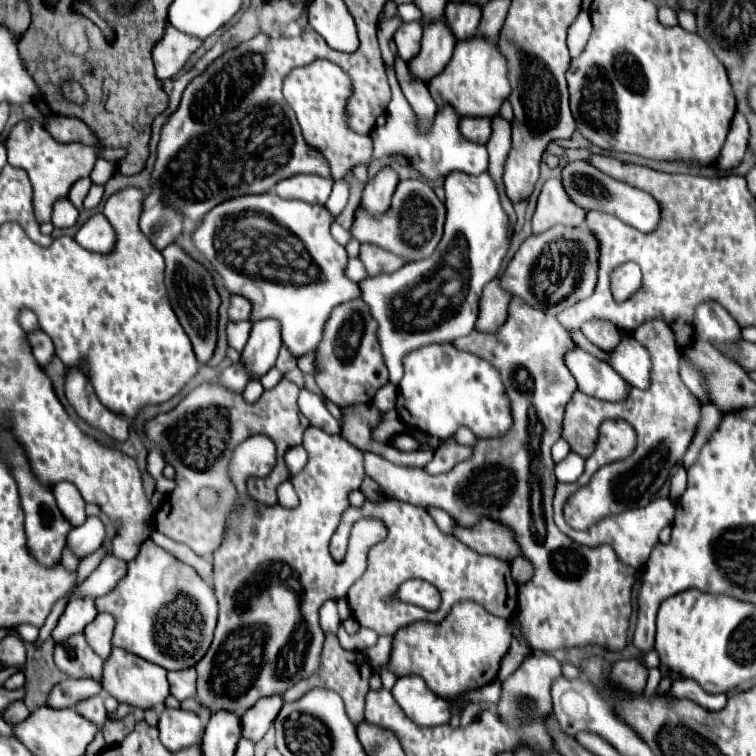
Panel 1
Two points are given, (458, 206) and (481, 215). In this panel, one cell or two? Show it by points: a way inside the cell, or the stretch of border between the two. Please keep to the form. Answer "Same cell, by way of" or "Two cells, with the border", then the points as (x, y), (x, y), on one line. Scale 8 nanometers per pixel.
Same cell, by way of (469, 212)

